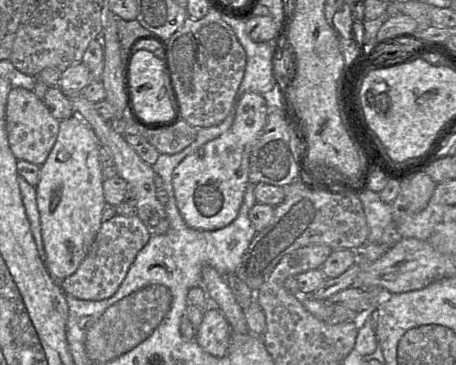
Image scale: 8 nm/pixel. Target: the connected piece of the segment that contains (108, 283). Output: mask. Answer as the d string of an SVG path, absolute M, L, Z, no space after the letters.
M115 215L102 222L84 260L77 270L58 281L66 294L84 300L103 300L111 297L125 278L138 252L147 244L150 233L138 215Z

